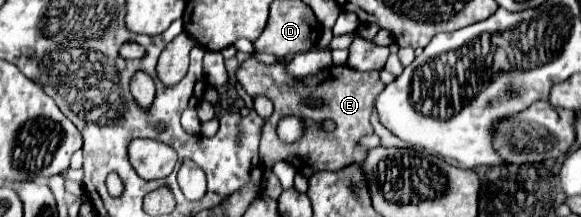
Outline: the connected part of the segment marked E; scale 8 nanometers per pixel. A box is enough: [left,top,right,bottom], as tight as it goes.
[237,57,383,177]

